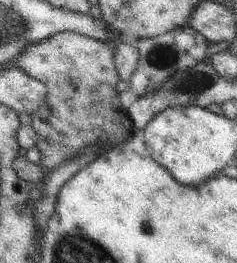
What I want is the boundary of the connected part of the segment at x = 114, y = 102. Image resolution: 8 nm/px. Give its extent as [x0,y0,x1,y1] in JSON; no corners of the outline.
[17,32,135,171]

